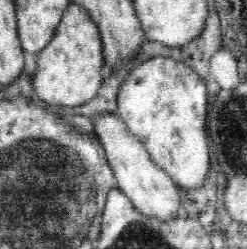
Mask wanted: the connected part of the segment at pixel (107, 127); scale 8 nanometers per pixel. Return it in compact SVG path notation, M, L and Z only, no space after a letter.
M99 113L93 118L96 139L104 148L106 159L117 178L117 184L137 207L137 210L147 217L161 221L178 216L180 194L178 185L157 164L154 164L145 145L129 132L127 125L117 114Z

